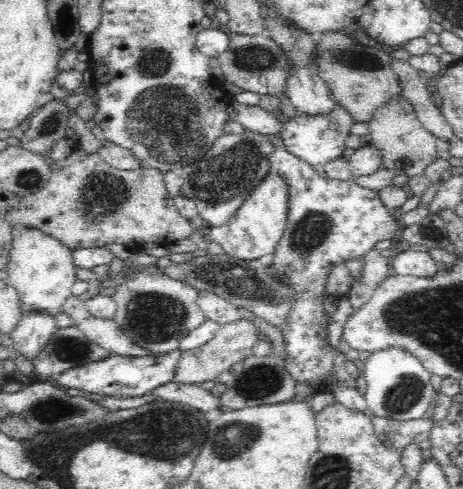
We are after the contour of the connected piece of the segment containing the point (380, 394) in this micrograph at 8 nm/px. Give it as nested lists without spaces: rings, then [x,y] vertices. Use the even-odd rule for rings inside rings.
[[[394,346],[371,353],[371,356],[361,363],[361,374],[366,384],[367,407],[376,417],[392,418],[394,421],[421,420],[435,400],[435,390],[430,383],[433,374],[403,348]]]

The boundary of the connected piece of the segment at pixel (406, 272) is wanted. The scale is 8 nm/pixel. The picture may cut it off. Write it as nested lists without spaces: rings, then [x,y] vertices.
[[[409,247],[400,251],[389,261],[393,274],[402,276],[429,277],[437,273],[436,261],[425,249]]]

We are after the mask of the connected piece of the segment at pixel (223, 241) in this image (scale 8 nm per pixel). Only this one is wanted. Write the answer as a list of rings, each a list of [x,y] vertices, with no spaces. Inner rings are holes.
[[[270,171],[228,222],[222,226],[207,228],[205,237],[208,241],[218,242],[224,252],[240,260],[268,260],[274,254],[286,228],[289,212],[288,190],[288,181],[277,171]]]

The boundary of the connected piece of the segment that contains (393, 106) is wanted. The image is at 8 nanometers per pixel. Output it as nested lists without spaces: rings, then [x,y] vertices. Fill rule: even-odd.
[[[403,96],[392,98],[388,104],[375,110],[366,123],[371,144],[378,148],[383,156],[382,166],[395,175],[404,174],[409,178],[424,175],[424,170],[438,158],[436,137],[422,126],[414,107]]]

